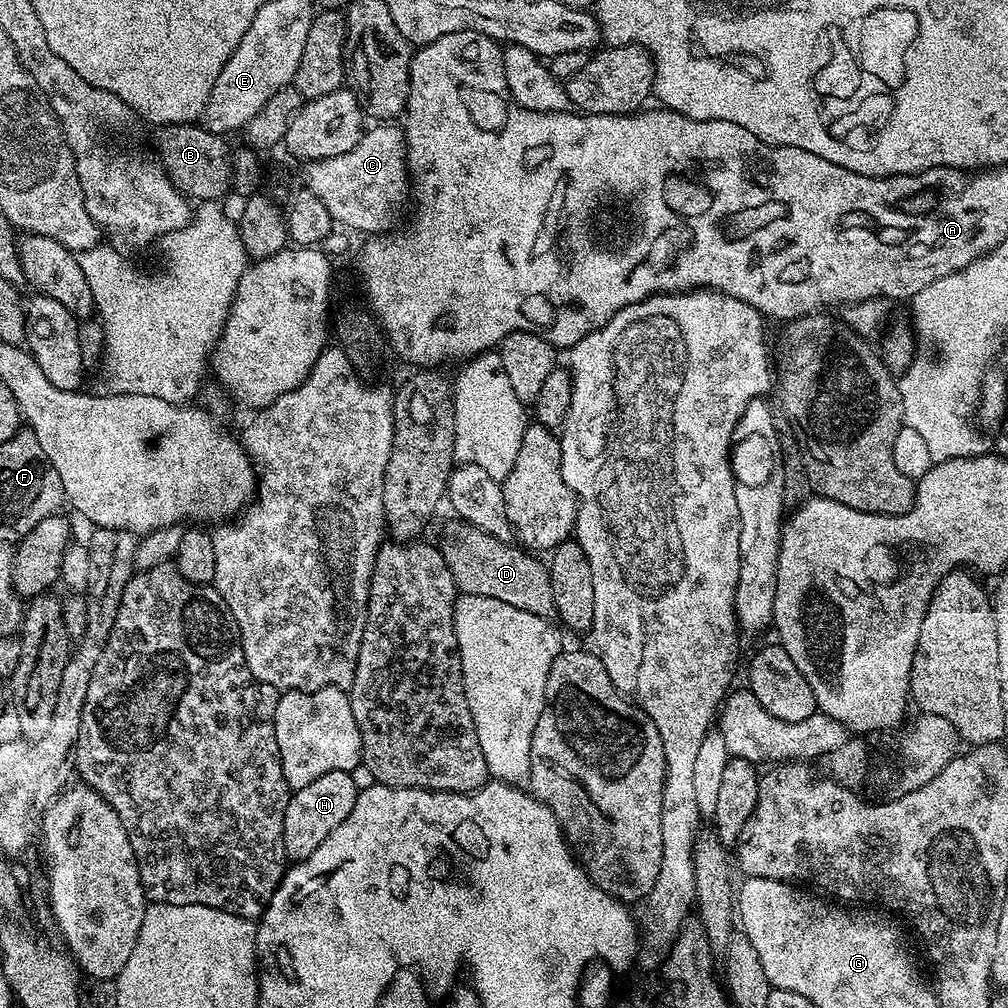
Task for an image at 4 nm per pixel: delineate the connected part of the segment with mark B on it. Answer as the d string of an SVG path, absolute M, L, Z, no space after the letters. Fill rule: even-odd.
M196 122L166 124L155 129L158 159L168 171L170 182L185 196L196 202L216 202L229 194L233 183L232 161L228 154L228 140L216 136Z

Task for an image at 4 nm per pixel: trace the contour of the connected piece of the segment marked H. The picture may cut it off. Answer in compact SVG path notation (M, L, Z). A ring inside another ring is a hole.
M334 770L330 774L322 774L322 778L314 778L310 786L302 786L289 795L284 815L284 855L289 861L310 858L310 854L326 842L329 834L350 818L358 791L356 778L353 773Z

